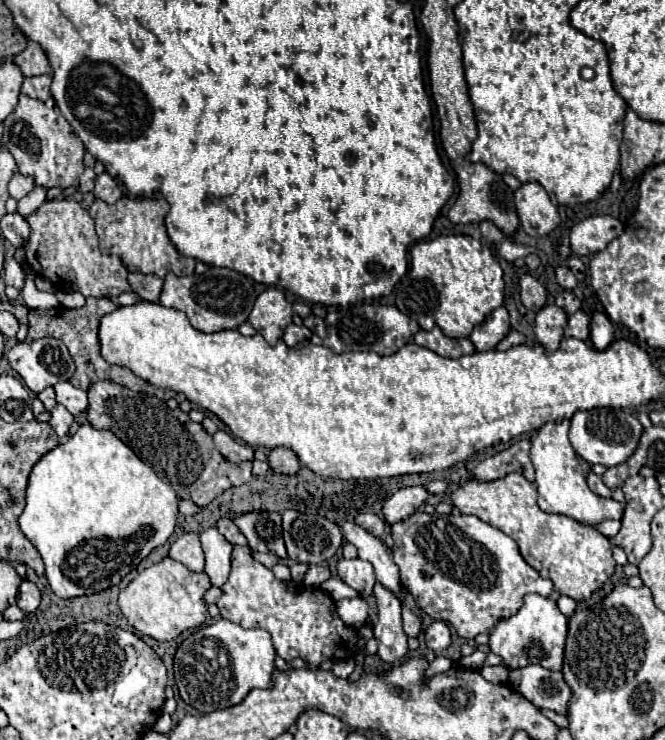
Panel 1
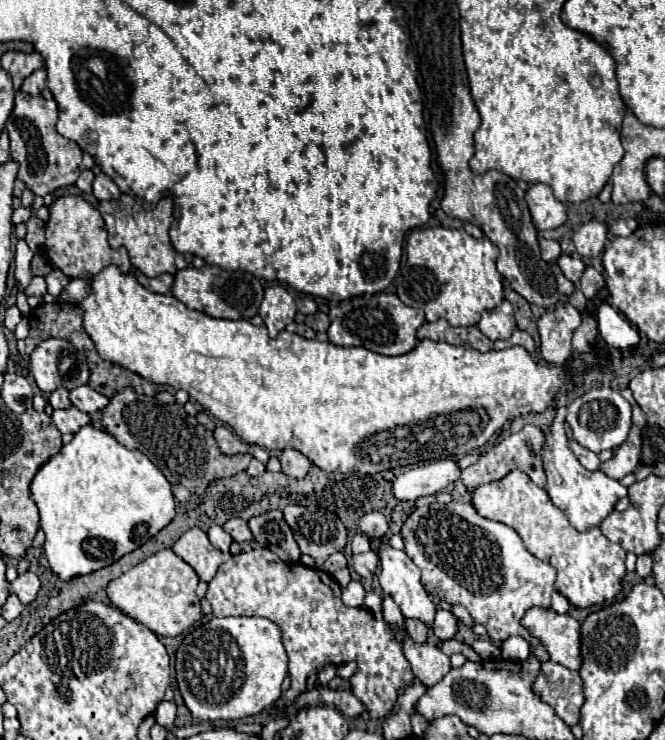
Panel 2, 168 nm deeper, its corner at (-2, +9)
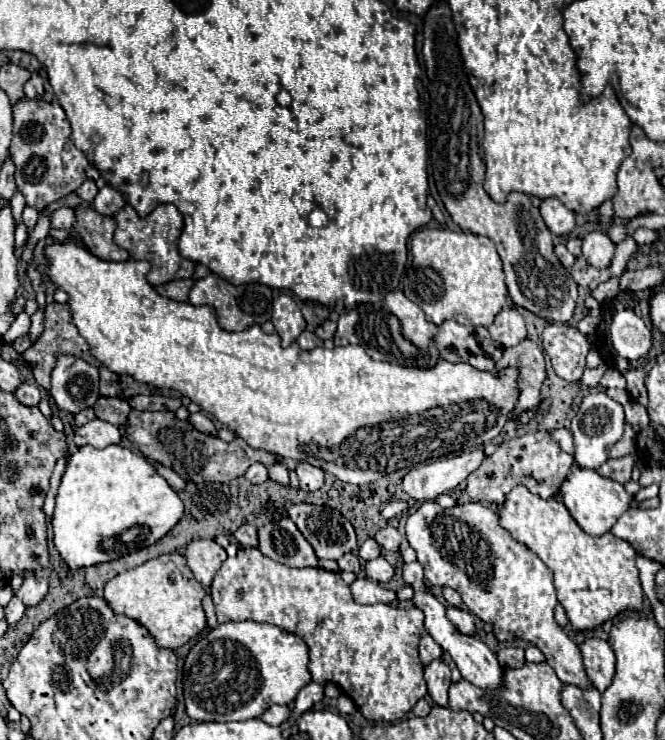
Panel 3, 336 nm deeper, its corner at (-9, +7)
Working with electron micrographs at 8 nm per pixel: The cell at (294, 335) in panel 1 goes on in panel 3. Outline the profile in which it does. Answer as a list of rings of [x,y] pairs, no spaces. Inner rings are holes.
[[[303,331],[303,333],[299,335],[297,343],[299,343],[303,349],[315,349],[315,347],[323,345],[323,341],[321,341],[321,339],[317,339],[317,335],[315,335],[315,333],[311,333],[311,331]]]

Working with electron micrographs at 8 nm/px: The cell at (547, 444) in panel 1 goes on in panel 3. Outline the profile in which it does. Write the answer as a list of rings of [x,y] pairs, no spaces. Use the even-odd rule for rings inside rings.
[[[577,465],[571,467],[571,473],[561,485],[561,495],[563,495],[563,503],[569,509],[571,517],[591,537],[599,537],[607,533],[613,527],[613,523],[629,509],[629,503],[631,503],[631,495],[625,491],[621,483],[613,479],[605,479],[595,469],[577,467]]]

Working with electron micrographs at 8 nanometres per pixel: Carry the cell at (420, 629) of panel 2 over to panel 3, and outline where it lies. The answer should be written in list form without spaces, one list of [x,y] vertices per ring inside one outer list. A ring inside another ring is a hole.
[[[425,633],[425,635],[421,637],[421,641],[419,641],[419,655],[421,655],[421,663],[427,665],[429,661],[441,657],[441,655],[443,655],[443,649],[433,641],[431,635]]]

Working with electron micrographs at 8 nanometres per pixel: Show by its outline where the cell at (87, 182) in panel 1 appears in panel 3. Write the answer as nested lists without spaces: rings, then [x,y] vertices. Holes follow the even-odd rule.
[[[87,179],[77,191],[75,191],[83,201],[93,201],[95,199],[95,195],[97,195],[97,185],[95,185],[95,181],[93,179]]]

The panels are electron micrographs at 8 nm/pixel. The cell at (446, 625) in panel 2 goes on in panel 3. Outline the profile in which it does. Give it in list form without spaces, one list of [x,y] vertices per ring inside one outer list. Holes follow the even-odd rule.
[[[447,607],[447,619],[455,625],[455,629],[463,635],[473,635],[475,631],[475,621],[473,615],[465,609],[457,609],[457,607]]]

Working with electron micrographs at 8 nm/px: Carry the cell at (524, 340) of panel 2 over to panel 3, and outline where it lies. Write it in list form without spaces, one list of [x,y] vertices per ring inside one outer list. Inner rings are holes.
[[[523,339],[517,347],[507,347],[503,351],[501,363],[497,363],[497,369],[517,365],[519,367],[519,403],[515,407],[515,415],[527,423],[539,405],[539,391],[541,383],[545,379],[545,359],[541,347],[531,341]]]

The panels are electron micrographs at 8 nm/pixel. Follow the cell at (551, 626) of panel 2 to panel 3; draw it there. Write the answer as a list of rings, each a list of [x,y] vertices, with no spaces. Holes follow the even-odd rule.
[[[589,637],[583,643],[579,643],[579,651],[589,681],[603,693],[615,675],[615,655],[609,643],[597,637]]]

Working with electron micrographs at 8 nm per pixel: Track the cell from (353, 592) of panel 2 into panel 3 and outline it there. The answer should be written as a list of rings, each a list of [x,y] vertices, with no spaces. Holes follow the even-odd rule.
[[[357,577],[355,583],[351,583],[353,599],[361,605],[373,605],[373,603],[391,603],[395,601],[397,593],[391,589],[381,587],[379,583],[369,581],[367,577]]]

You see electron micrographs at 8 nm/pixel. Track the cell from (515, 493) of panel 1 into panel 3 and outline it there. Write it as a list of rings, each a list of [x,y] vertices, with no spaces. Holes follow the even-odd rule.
[[[519,483],[499,505],[499,523],[553,571],[557,599],[565,607],[573,629],[595,629],[623,609],[643,609],[635,549],[611,533],[603,533],[601,537],[587,535],[555,497],[541,499]]]

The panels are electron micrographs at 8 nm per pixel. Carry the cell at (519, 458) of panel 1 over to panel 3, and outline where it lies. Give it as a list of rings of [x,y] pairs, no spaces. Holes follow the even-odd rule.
[[[533,431],[521,437],[503,441],[493,455],[489,455],[477,471],[467,477],[465,493],[473,501],[487,501],[487,503],[503,503],[505,495],[517,485],[523,483],[529,491],[537,493],[543,499],[549,499],[559,493],[561,483],[565,481],[569,469],[573,465],[573,455],[561,451],[557,441],[547,431]]]

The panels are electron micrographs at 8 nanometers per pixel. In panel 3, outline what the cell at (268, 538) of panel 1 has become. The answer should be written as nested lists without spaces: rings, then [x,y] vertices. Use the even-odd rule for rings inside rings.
[[[289,517],[259,527],[259,549],[287,567],[317,567],[317,555]]]

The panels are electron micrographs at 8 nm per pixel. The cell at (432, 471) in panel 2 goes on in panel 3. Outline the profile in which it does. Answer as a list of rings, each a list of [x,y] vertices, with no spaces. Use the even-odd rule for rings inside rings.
[[[477,449],[459,457],[449,457],[431,465],[415,467],[403,477],[403,491],[415,501],[437,499],[439,495],[459,487],[459,483],[465,481],[467,475],[483,463],[483,459],[483,451]]]

